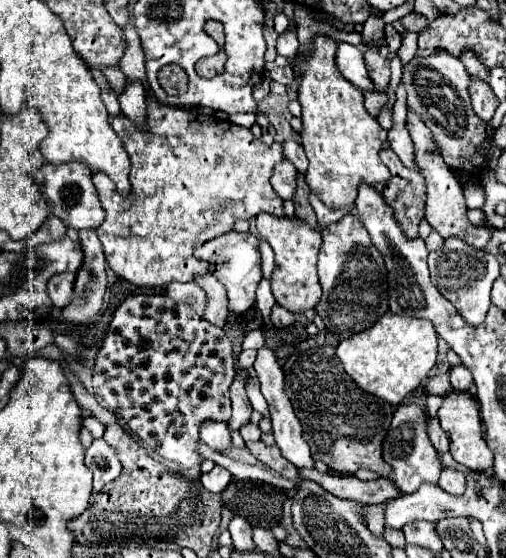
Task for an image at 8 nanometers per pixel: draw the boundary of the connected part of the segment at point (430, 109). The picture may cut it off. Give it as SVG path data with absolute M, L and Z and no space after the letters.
M441 49L431 53L429 57L415 55L411 65L403 67L401 81L407 91L407 109L415 109L415 113L423 117L423 123L433 133L445 163L455 171L469 171L477 175L477 171L483 167L485 161L483 139L485 139L487 123L475 117L467 93L469 75L463 63L457 57L443 53Z

